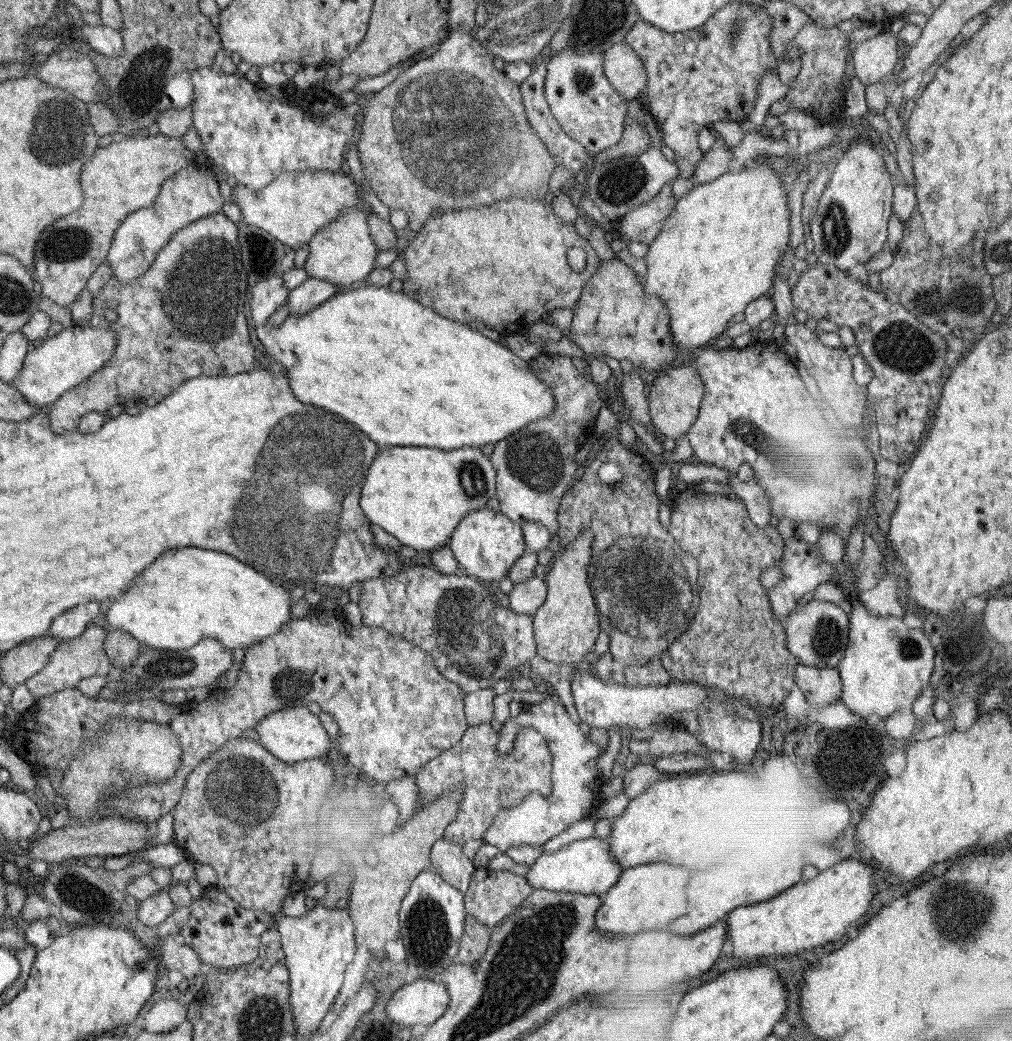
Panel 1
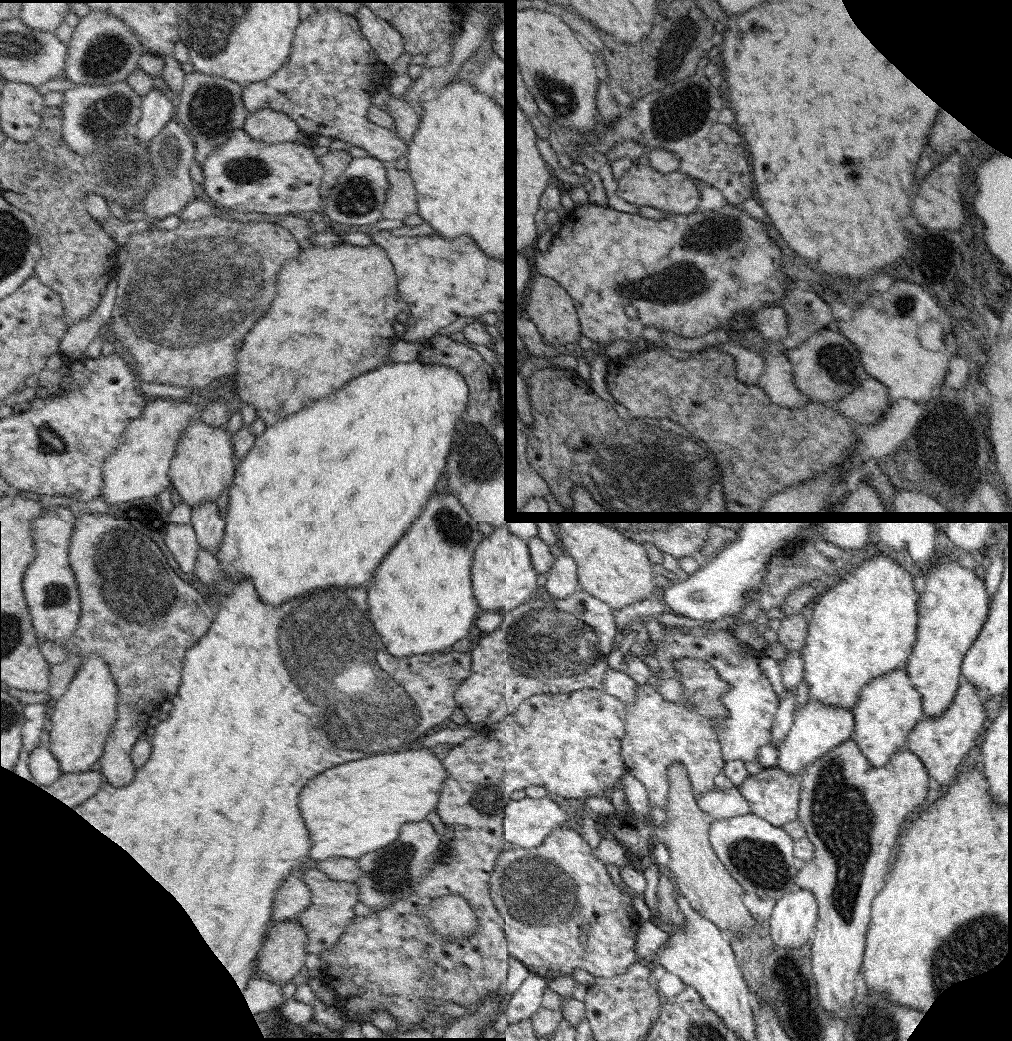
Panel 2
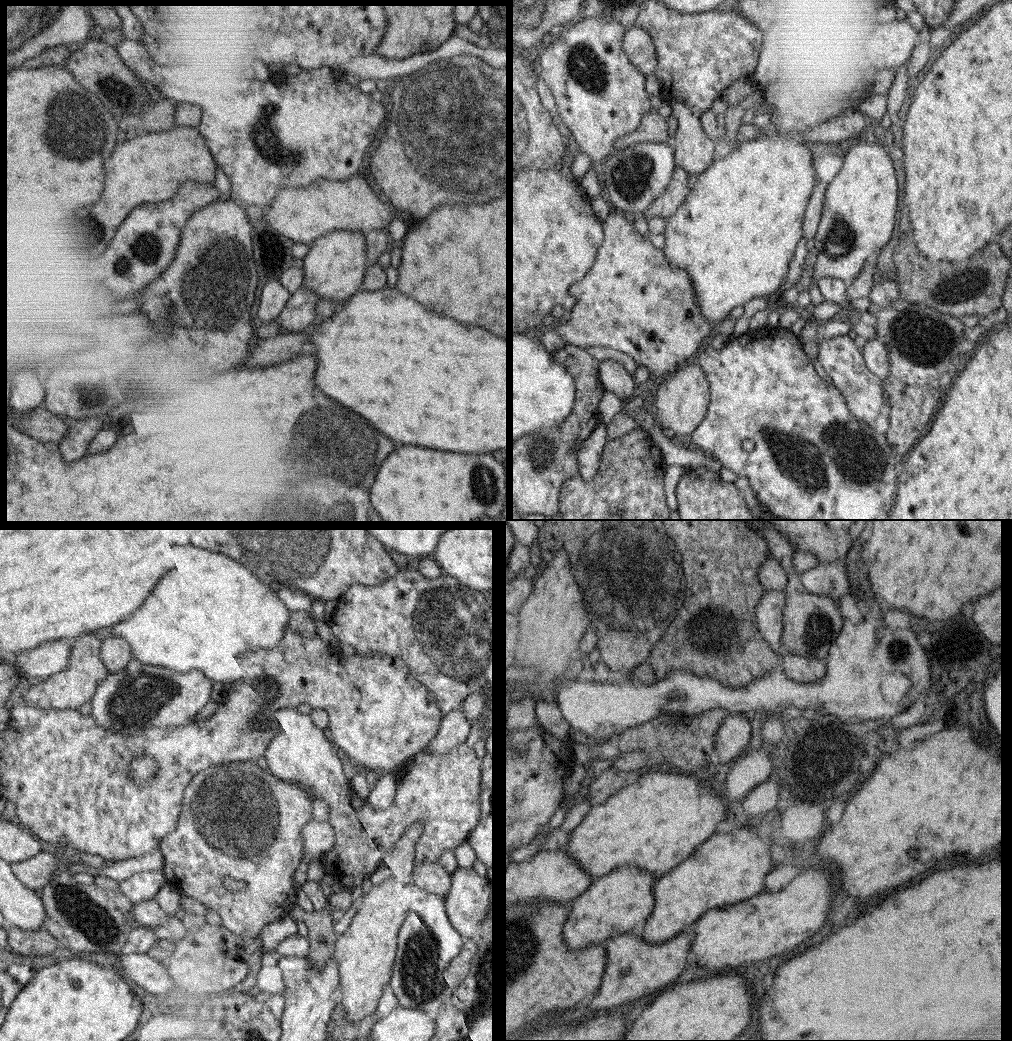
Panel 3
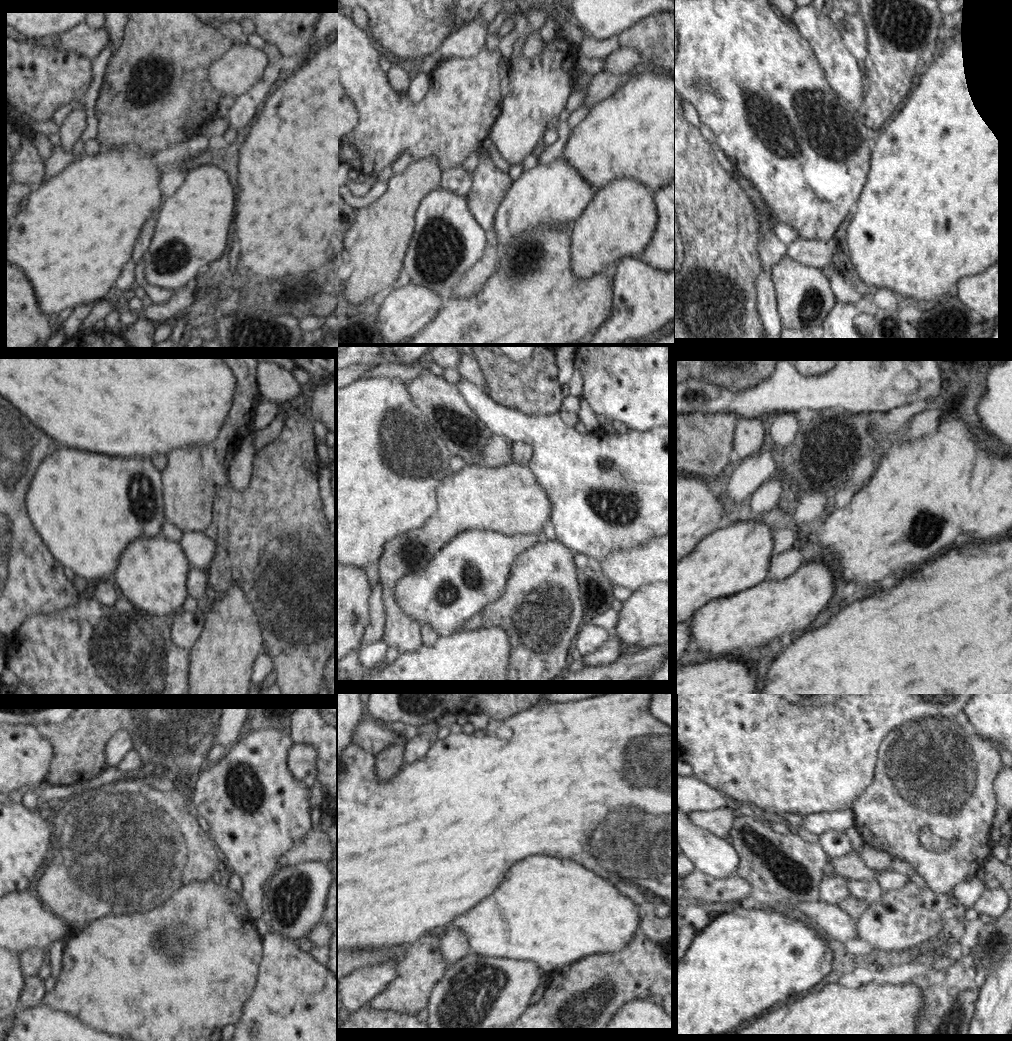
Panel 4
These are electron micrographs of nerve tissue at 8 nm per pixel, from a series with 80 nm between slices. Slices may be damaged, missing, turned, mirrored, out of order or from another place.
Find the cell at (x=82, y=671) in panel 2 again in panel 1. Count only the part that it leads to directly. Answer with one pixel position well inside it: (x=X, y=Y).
(x=54, y=366)

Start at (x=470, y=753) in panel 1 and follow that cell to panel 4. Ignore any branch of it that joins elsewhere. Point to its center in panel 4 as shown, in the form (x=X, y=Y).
(x=464, y=101)

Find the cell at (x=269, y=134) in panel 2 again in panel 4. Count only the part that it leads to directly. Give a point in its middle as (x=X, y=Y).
(x=302, y=759)

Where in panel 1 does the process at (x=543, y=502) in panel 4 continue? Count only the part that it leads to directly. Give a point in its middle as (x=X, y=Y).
(x=128, y=175)

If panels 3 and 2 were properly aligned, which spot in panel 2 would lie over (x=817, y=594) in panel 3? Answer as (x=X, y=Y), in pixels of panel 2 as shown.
(x=811, y=338)

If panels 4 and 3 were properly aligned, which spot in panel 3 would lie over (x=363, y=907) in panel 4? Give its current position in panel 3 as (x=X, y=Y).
(x=27, y=598)

